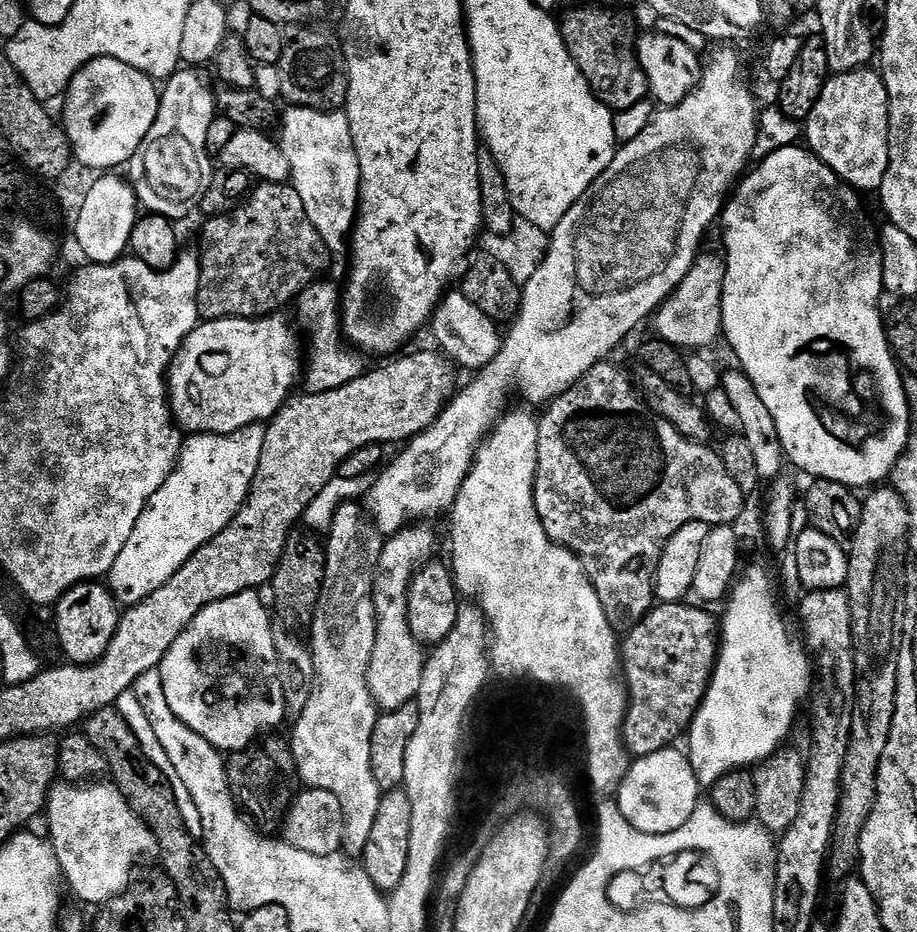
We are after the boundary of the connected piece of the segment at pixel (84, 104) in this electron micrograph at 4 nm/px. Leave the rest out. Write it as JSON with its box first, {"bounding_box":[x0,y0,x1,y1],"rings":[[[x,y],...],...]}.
{"bounding_box":[60,56,159,172],"rings":[[[103,56],[84,64],[68,84],[62,98],[64,110],[60,120],[71,146],[73,161],[90,170],[98,170],[96,172],[116,170],[116,167],[124,163],[131,163],[137,150],[150,135],[157,118],[159,95],[159,89],[151,77],[118,59]]]}

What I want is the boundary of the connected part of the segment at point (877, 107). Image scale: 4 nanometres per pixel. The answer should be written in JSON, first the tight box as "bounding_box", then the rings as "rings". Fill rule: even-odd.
{"bounding_box":[806,66,888,193],"rings":[[[863,66],[827,77],[821,96],[806,119],[806,144],[812,155],[831,170],[833,177],[841,176],[850,187],[875,193],[882,186],[888,169],[888,92],[884,88],[884,77],[870,69]]]}

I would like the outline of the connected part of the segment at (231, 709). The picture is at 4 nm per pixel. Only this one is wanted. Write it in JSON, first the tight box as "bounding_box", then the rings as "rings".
{"bounding_box":[159,590,286,754],"rings":[[[256,590],[239,592],[206,606],[188,623],[188,629],[174,646],[170,646],[159,666],[170,709],[223,754],[251,749],[261,737],[273,731],[271,728],[286,720],[283,688],[278,677],[279,660],[272,633],[274,620],[268,617],[268,608],[260,601],[260,595]]]}

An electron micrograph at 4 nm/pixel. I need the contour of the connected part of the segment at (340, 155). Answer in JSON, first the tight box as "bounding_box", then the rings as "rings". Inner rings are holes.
{"bounding_box":[276,106,361,254],"rings":[[[291,106],[286,110],[276,140],[288,160],[290,186],[302,199],[306,216],[323,244],[336,254],[343,246],[345,249],[359,209],[361,168],[349,118],[342,110],[320,112]],[[300,156],[308,156],[308,160],[300,160]]]}

